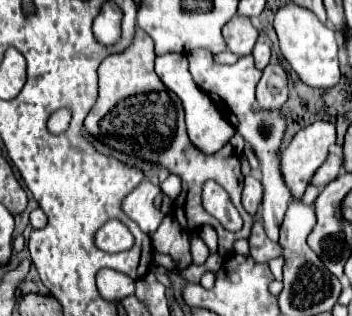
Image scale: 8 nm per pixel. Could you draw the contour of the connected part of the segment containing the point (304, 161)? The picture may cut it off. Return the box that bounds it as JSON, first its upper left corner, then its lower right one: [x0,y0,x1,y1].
[282,121,336,197]

